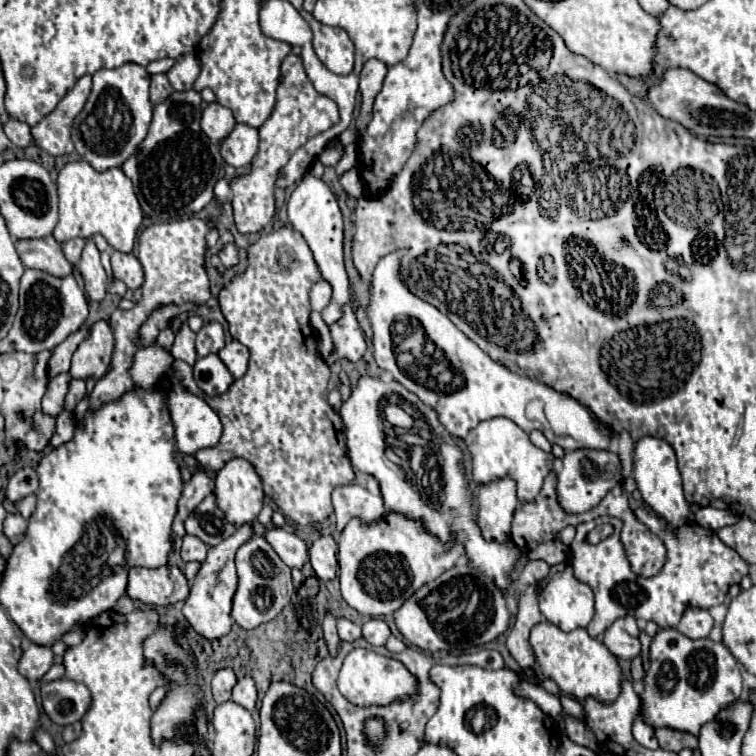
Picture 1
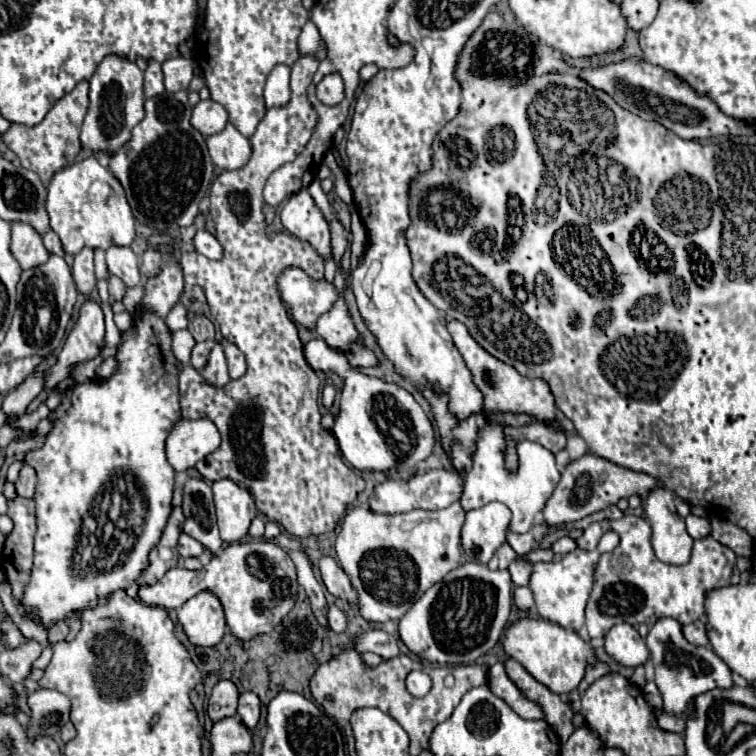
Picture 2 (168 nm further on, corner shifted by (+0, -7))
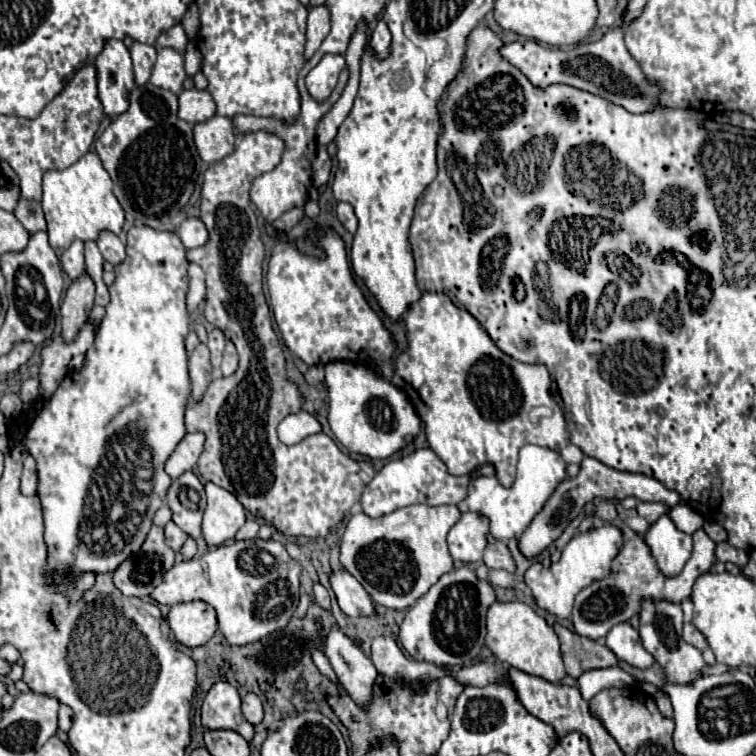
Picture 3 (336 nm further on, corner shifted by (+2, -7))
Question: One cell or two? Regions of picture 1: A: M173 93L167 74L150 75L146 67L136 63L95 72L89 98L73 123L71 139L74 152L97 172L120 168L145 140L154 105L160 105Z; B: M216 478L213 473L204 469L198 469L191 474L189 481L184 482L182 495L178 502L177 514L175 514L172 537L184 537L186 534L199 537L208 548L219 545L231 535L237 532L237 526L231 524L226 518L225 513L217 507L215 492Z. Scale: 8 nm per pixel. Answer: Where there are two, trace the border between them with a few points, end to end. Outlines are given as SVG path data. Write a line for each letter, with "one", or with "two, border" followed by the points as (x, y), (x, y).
A: two, border (150, 75), (149, 100), (153, 106)
B: two, border (213, 494), (209, 494), (186, 517), (183, 523), (186, 533)

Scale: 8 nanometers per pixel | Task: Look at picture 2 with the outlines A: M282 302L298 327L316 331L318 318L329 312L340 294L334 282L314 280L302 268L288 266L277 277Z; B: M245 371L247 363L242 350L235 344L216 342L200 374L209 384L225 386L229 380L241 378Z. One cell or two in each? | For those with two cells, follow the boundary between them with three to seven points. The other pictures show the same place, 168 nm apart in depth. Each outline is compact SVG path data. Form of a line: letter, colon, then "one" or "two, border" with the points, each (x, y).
A: one
B: two, border (225, 344), (223, 346), (223, 353), (227, 372), (231, 378)

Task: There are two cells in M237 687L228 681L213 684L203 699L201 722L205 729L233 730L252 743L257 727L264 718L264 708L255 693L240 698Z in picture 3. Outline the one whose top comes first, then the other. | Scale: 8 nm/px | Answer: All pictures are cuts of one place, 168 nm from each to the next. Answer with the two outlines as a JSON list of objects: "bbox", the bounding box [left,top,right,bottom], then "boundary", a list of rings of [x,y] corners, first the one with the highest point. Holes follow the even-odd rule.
[{"bbox":[201,681,255,743],"boundary":[[[228,681],[213,684],[203,699],[201,722],[205,729],[233,730],[252,743],[255,727],[242,714],[242,699],[237,687]]]},{"bbox":[242,693,264,727],"boundary":[[[245,693],[242,699],[242,714],[245,716],[253,727],[257,727],[264,718],[264,708],[261,700],[255,693]]]}]

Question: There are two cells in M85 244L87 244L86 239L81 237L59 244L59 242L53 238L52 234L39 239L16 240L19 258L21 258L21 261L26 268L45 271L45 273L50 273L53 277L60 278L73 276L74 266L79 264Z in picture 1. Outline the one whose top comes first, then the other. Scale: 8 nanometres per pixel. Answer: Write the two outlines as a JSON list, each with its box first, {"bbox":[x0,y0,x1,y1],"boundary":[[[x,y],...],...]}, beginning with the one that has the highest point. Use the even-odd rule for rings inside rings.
[{"bbox":[16,234,75,277],"boundary":[[[52,234],[39,239],[16,240],[16,248],[26,268],[45,271],[53,277],[73,276],[75,267],[64,257],[62,244]]]},{"bbox":[62,237,87,266],"boundary":[[[77,237],[75,239],[66,241],[65,243],[62,243],[64,257],[67,257],[67,259],[71,261],[71,264],[76,266],[79,264],[85,244],[87,244],[86,239],[83,239],[81,237]]]}]

